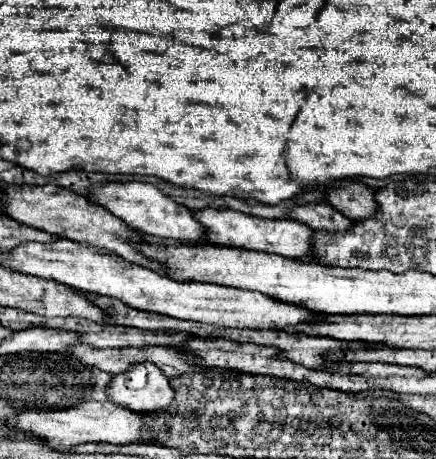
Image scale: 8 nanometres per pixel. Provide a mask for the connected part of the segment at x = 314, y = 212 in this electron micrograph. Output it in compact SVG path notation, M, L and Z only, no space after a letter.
M309 203L309 205L295 205L289 213L291 219L311 227L311 229L325 229L325 231L347 231L353 227L353 221L335 211L327 203Z

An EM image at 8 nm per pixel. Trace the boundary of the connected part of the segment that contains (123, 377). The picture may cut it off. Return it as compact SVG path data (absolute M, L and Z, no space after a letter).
M137 363L131 369L113 375L107 385L107 397L115 405L137 413L165 409L173 403L175 393L169 379L153 363Z

